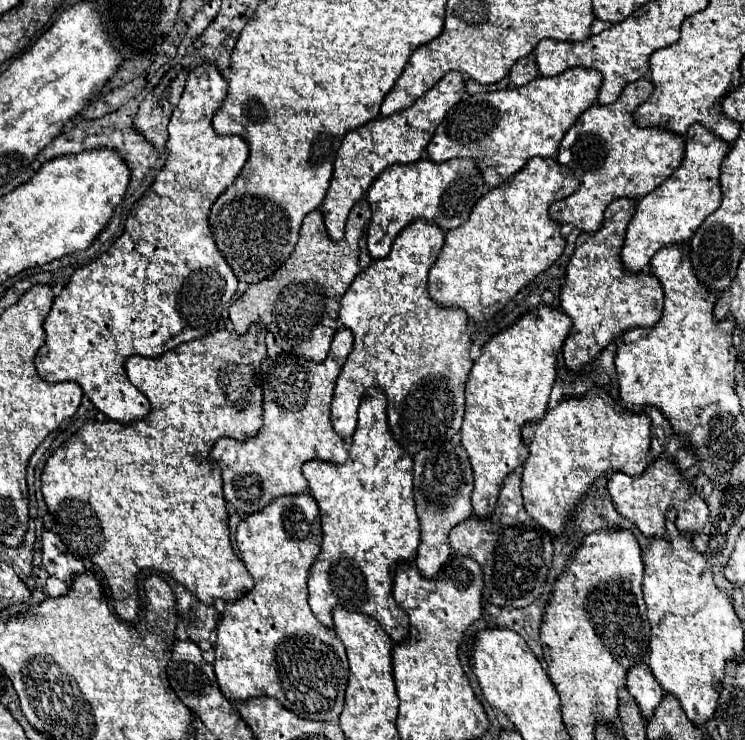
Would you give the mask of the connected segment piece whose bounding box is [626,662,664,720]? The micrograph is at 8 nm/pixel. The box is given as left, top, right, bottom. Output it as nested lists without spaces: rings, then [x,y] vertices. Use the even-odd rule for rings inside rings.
[[[644,662],[628,668],[626,688],[636,698],[638,706],[642,710],[642,716],[646,720],[654,714],[656,704],[660,704],[660,700],[664,698],[664,690],[660,688],[660,684],[656,684],[656,678],[652,676],[652,670]]]

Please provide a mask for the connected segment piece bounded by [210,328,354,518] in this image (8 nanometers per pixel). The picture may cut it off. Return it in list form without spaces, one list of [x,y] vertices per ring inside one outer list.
[[[338,328],[328,358],[322,362],[300,360],[300,356],[278,354],[262,360],[262,390],[264,390],[264,414],[262,428],[252,440],[220,438],[212,446],[212,460],[222,468],[224,498],[230,502],[238,516],[244,518],[262,510],[270,500],[286,494],[304,492],[302,464],[306,460],[326,460],[344,464],[348,458],[346,442],[334,432],[330,424],[330,400],[334,394],[334,382],[352,352],[354,336],[348,328]]]

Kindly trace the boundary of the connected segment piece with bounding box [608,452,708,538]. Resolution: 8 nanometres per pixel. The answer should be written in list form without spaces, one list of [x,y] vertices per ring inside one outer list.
[[[662,452],[650,466],[646,466],[646,472],[638,476],[628,476],[624,472],[612,472],[608,478],[608,492],[612,496],[612,502],[620,516],[628,518],[636,524],[636,528],[652,538],[652,536],[666,536],[665,516],[666,510],[672,506],[678,510],[676,526],[682,532],[702,532],[704,524],[708,522],[708,506],[700,498],[700,494],[688,484],[688,480],[680,474],[674,460]]]

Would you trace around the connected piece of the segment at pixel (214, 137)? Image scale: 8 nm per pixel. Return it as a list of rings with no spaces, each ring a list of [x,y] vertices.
[[[202,64],[198,68],[194,68],[190,74],[188,74],[188,80],[186,80],[186,90],[178,102],[178,106],[174,108],[172,116],[170,116],[170,122],[168,122],[168,140],[166,140],[166,152],[168,152],[168,158],[166,158],[166,164],[162,166],[162,170],[156,174],[152,186],[148,188],[148,192],[136,202],[136,206],[132,208],[132,212],[128,214],[128,220],[126,220],[126,228],[124,228],[124,234],[108,248],[108,252],[104,252],[100,258],[96,258],[94,262],[78,268],[70,282],[64,286],[64,290],[60,292],[60,296],[56,296],[54,304],[52,304],[52,310],[50,314],[46,316],[44,320],[44,332],[46,332],[46,340],[42,344],[42,348],[38,350],[36,354],[36,370],[38,374],[46,380],[46,382],[66,382],[66,380],[72,380],[72,382],[78,382],[80,388],[84,390],[84,394],[92,400],[92,404],[104,412],[110,420],[116,420],[116,422],[132,422],[132,420],[142,420],[148,412],[150,412],[150,402],[148,398],[132,384],[128,382],[126,378],[126,370],[124,370],[124,362],[128,356],[160,356],[164,352],[168,352],[168,348],[176,348],[178,344],[182,342],[190,342],[194,338],[202,338],[206,334],[210,334],[212,330],[216,330],[218,326],[218,320],[222,318],[226,306],[232,302],[234,298],[234,292],[236,292],[236,286],[238,286],[238,280],[232,272],[232,268],[228,268],[228,262],[220,256],[220,250],[216,248],[216,242],[212,238],[212,232],[210,232],[210,224],[208,224],[208,214],[210,214],[210,208],[212,204],[216,202],[216,198],[228,188],[234,184],[234,180],[238,178],[240,170],[244,168],[246,160],[248,160],[248,142],[240,136],[220,136],[214,132],[212,128],[212,116],[214,116],[214,110],[222,104],[222,100],[226,98],[226,88],[228,88],[228,82],[222,78],[222,74],[218,72],[218,68],[214,64]]]

